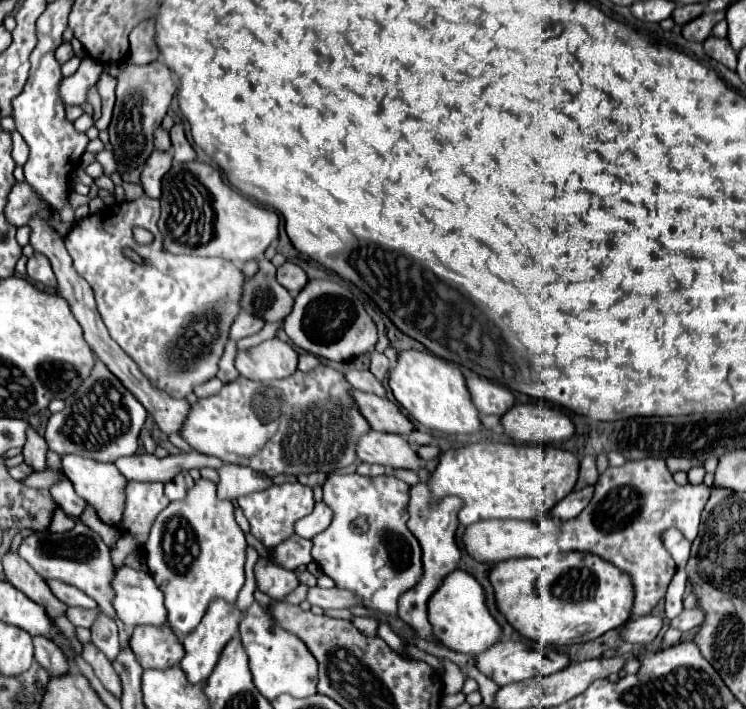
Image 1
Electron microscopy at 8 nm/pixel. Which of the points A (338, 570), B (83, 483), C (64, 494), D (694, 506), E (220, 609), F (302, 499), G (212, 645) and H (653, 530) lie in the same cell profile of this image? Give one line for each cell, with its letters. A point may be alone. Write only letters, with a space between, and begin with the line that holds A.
A
B
C
D H
E G
F

